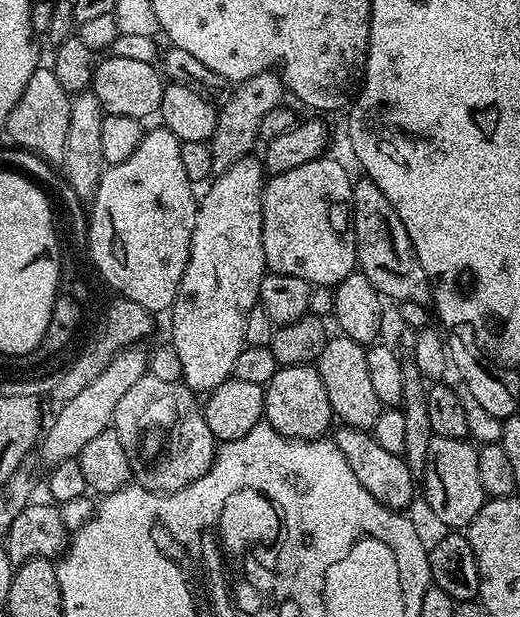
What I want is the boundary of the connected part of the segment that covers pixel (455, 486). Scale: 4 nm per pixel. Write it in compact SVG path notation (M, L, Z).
M464 438L430 439L425 446L425 502L445 528L468 527L487 501L483 480L479 480L478 447Z

